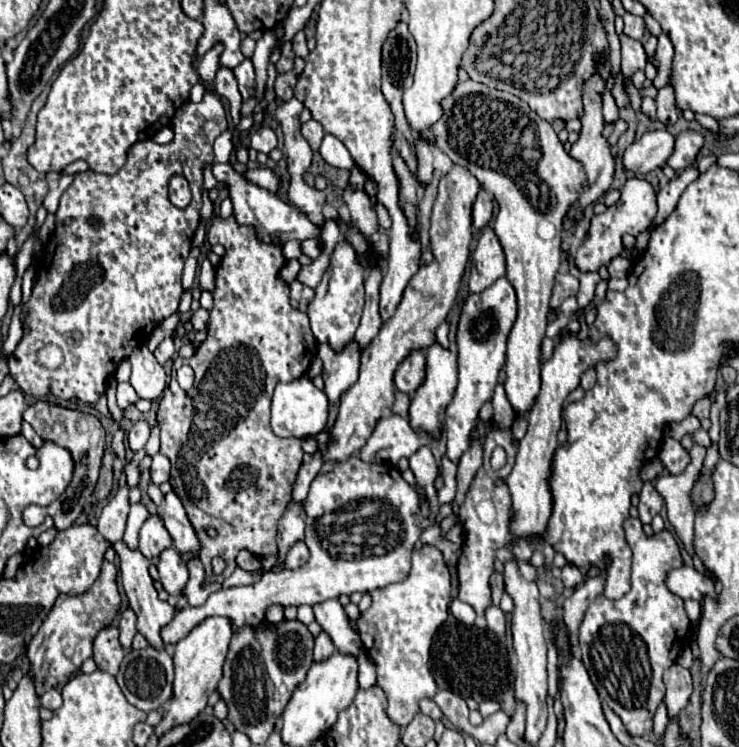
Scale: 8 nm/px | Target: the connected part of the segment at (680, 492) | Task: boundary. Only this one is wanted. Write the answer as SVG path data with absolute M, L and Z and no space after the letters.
M693 444L693 448L689 450L691 462L689 462L687 470L679 476L663 474L655 484L657 492L663 496L665 506L667 506L667 520L675 528L675 532L677 532L679 540L683 542L689 556L695 556L695 552L693 552L695 512L691 506L691 490L693 490L693 482L701 470L701 466L703 466L705 452L707 452L707 448Z

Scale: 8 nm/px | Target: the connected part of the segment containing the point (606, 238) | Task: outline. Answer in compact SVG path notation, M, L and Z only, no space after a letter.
M629 178L625 182L625 188L621 190L621 198L617 200L617 204L607 208L603 214L593 216L589 236L587 236L585 244L575 254L575 266L581 272L597 272L599 266L607 266L615 256L619 256L623 250L623 244L621 244L623 234L639 234L639 232L647 230L647 226L655 218L655 214L657 214L655 198L657 198L657 194L647 180Z

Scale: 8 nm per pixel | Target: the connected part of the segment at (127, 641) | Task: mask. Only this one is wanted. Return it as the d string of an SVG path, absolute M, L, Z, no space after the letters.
M125 608L125 610L121 612L121 620L119 620L119 634L121 634L119 640L121 640L121 646L123 646L125 650L131 648L131 640L133 640L133 636L137 634L135 622L137 622L135 612L133 612L131 608Z

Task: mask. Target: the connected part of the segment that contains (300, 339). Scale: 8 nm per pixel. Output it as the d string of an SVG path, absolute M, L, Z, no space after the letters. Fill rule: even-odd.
M215 216L209 226L207 240L209 244L223 244L227 250L217 266L207 340L191 358L179 358L175 362L175 366L189 364L195 370L195 384L189 390L181 390L175 372L171 374L171 382L157 406L157 424L161 432L159 452L171 460L169 482L199 534L199 560L207 570L205 582L211 582L211 560L215 556L225 560L225 570L233 570L235 556L241 550L249 550L261 558L277 554L277 522L291 500L291 484L295 482L301 466L303 450L299 438L279 438L273 434L269 426L271 396L275 384L297 380L307 372L315 358L317 340L311 334L307 314L291 306L289 286L279 276L279 270L285 264L281 254L283 244L259 242L255 230L239 226L233 216L225 220ZM207 528L213 528L215 536L209 536Z

